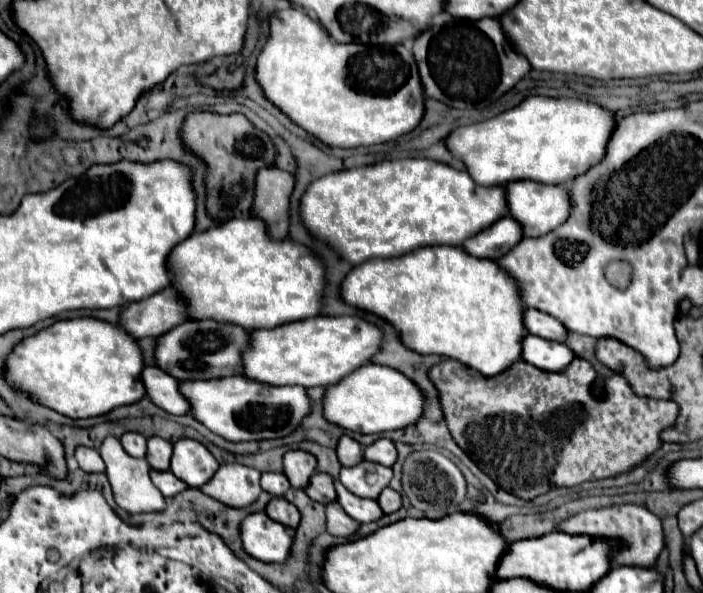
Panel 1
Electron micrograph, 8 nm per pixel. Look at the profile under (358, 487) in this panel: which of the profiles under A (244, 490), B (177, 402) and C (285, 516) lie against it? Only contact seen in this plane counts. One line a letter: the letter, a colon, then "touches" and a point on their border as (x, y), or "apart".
A: apart
B: apart
C: apart

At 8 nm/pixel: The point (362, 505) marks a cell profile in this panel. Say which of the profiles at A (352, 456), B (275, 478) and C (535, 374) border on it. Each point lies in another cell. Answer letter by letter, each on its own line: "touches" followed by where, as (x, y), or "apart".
A: apart
B: apart
C: apart

